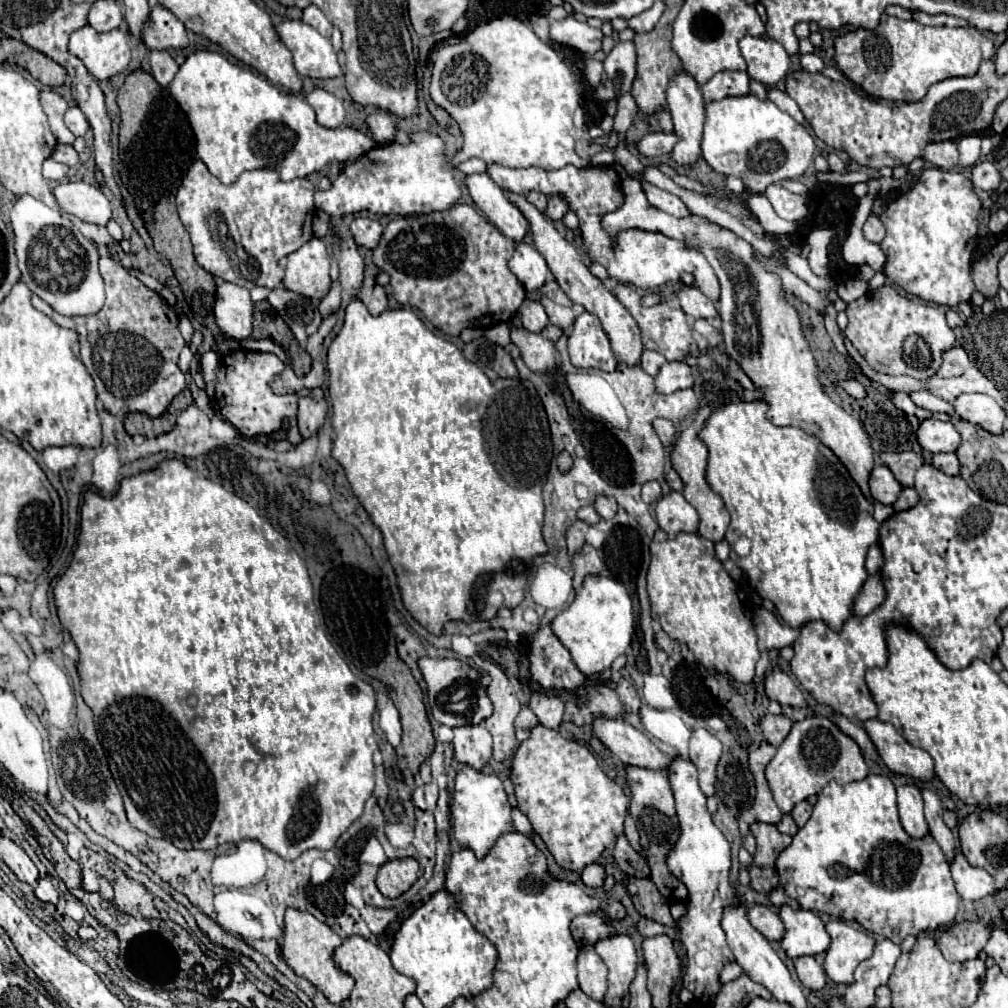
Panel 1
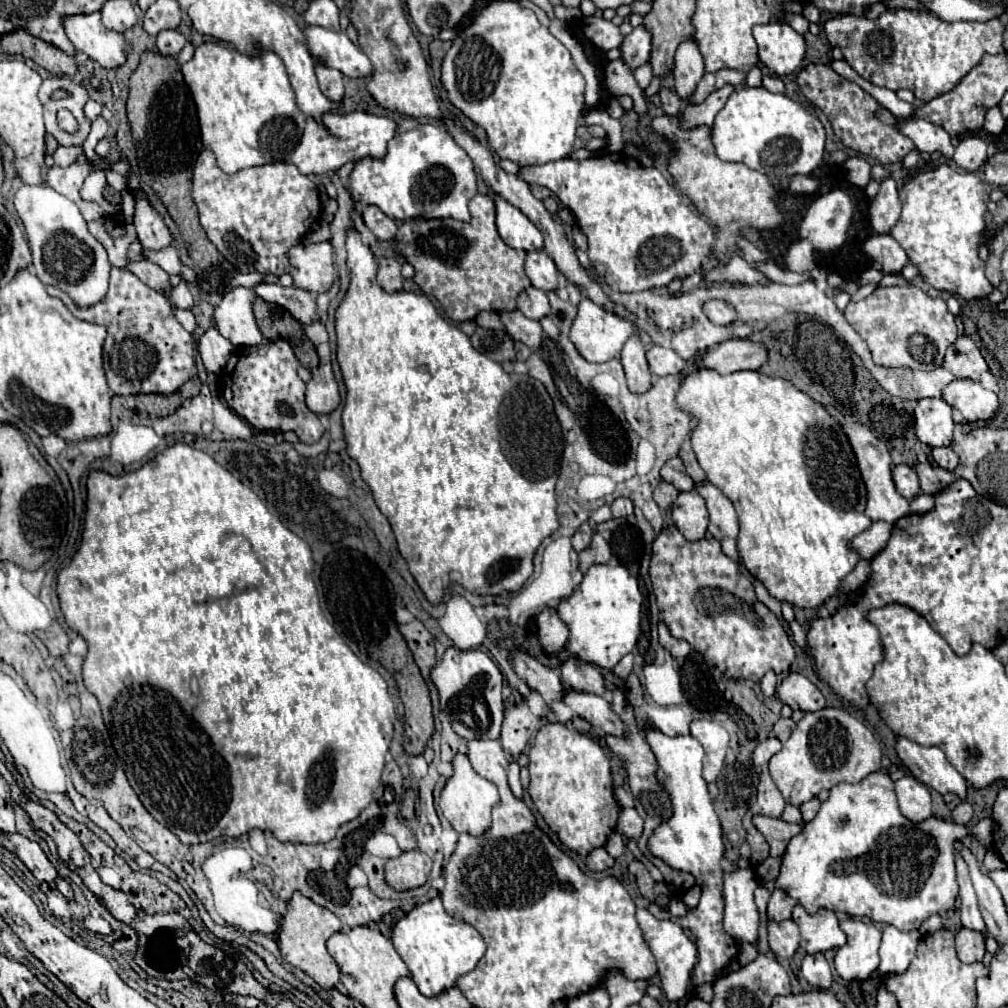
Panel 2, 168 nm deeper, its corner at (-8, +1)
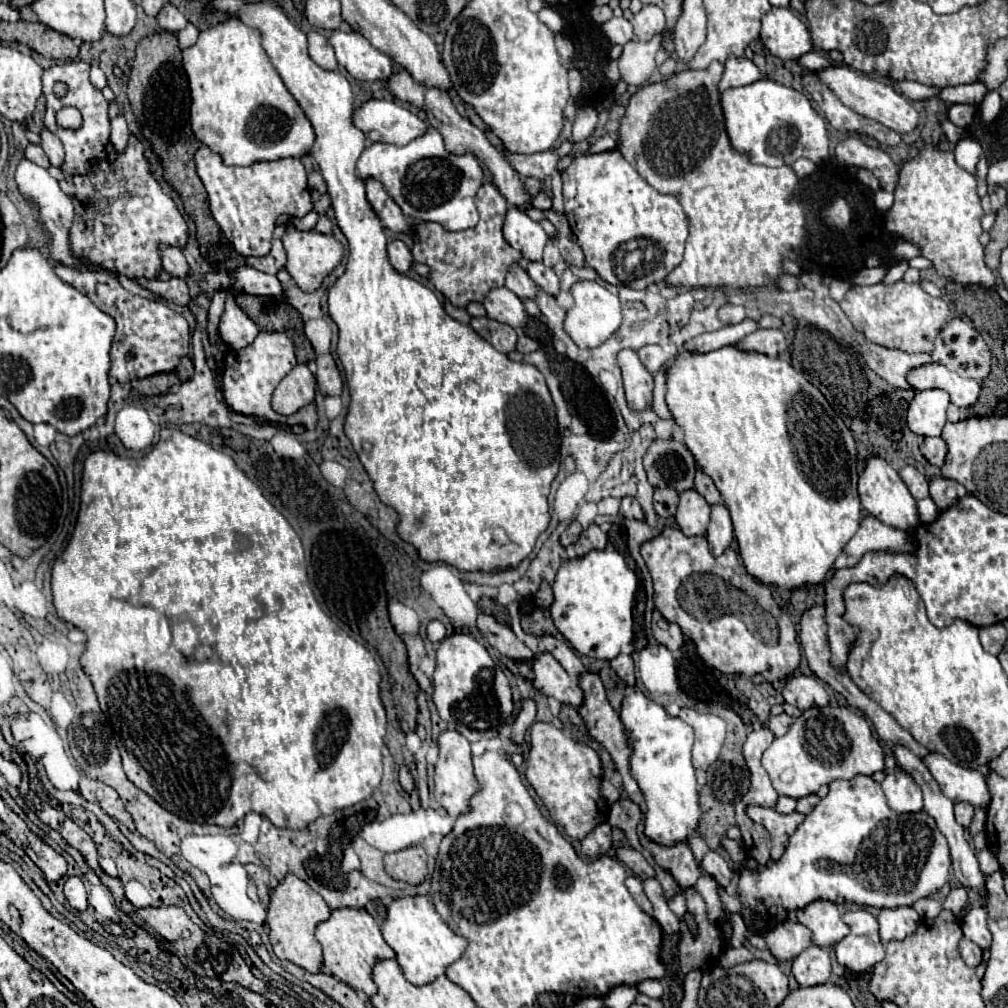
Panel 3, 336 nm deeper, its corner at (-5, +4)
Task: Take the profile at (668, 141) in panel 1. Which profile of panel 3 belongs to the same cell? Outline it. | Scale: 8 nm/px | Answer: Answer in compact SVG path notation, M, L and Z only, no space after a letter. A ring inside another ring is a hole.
M728 58L726 62L726 70L724 70L724 76L718 84L718 92L722 94L724 90L728 88L734 88L734 86L746 86L746 84L752 84L756 80L760 80L760 72L758 68L754 66L752 60L736 60L736 58Z

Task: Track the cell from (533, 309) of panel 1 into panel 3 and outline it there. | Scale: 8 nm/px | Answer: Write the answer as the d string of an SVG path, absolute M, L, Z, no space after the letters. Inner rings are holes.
M518 262L512 264L508 270L506 288L510 292L514 292L520 300L534 300L538 294L538 286L534 284L534 280L524 270L524 264L518 264Z

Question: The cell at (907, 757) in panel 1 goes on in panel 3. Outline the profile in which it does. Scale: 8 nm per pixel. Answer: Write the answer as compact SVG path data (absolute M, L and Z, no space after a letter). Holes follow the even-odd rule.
M928 752L928 756L922 758L942 792L952 802L968 802L972 806L986 808L990 802L990 792L986 786L986 780L976 770L962 768L948 758L944 758L938 752Z

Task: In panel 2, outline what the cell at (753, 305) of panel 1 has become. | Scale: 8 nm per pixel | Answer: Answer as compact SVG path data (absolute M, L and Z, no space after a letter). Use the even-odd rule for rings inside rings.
M845 417L845 421L841 423L843 425L843 431L847 433L849 437L849 443L855 451L855 457L857 457L857 465L859 465L859 471L861 471L861 477L865 481L865 487L867 487L867 507L865 507L865 513L867 517L871 517L873 521L887 521L887 523L895 523L899 517L905 517L909 515L909 501L905 497L901 497L895 489L895 483L893 483L893 473L891 473L891 455L887 451L887 447L863 425L859 423L855 417Z

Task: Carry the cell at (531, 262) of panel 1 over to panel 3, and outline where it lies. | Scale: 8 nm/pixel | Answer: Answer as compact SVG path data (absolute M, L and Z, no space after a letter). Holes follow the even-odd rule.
M528 262L526 272L528 272L528 276L530 276L544 292L548 292L548 294L552 294L552 296L558 296L558 292L560 292L560 282L558 282L558 276L554 274L552 268L544 266L542 262Z

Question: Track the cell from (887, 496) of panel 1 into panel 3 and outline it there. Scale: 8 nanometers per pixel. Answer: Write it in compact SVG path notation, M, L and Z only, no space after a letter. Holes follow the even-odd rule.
M904 466L900 470L900 478L904 480L904 484L910 490L912 498L922 500L922 498L928 496L928 478L924 474L920 474L914 466Z

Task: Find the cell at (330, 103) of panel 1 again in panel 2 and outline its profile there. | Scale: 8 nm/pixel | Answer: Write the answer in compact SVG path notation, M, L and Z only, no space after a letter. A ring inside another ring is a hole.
M321 61L315 63L315 71L317 71L317 79L319 79L319 87L321 91L333 99L333 101L341 101L343 99L343 73L337 69L329 69L325 67Z

